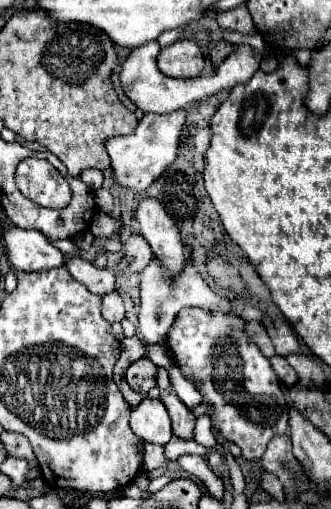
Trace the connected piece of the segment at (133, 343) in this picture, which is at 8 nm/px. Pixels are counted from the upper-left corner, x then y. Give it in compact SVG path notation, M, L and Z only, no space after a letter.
M136 335L130 337L130 339L122 339L120 349L122 349L122 353L120 353L120 359L118 359L116 367L114 367L114 381L116 381L118 387L124 385L124 379L122 377L124 377L126 367L130 365L130 361L136 361L140 357L146 357L146 353L144 353L146 345Z

